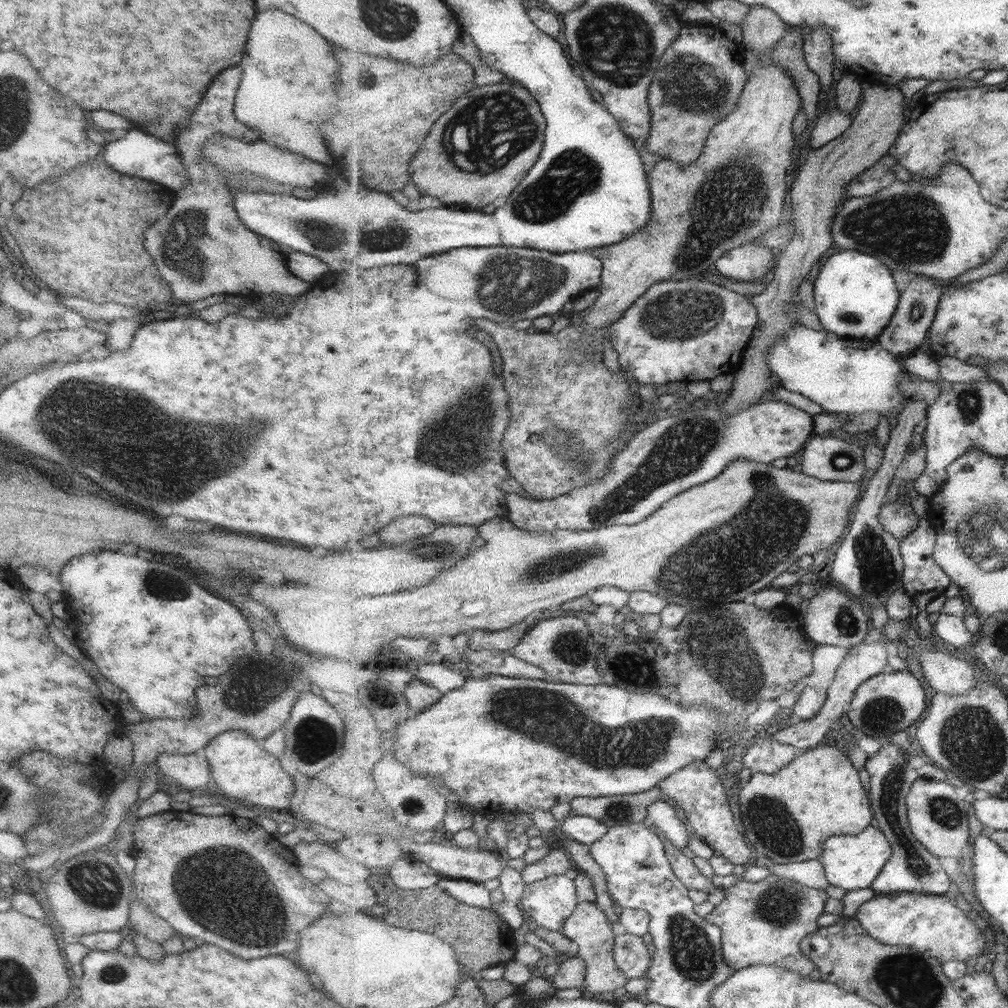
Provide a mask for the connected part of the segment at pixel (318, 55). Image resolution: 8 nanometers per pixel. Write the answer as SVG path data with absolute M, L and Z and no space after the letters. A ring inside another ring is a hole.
M272 8L255 13L249 25L244 53L239 66L242 70L242 77L234 96L232 108L235 120L256 130L259 140L267 142L277 149L286 150L291 154L299 154L309 160L317 160L321 164L331 164L333 158L319 132L323 120L335 112L333 106L337 104L337 94L333 88L339 82L339 76L337 76L339 64L331 54L331 44L305 22L297 20L286 12Z

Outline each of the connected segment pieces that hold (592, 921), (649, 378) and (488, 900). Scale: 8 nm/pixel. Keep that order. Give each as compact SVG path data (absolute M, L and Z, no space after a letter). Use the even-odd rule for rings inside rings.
M581 900L576 911L566 920L563 934L578 944L578 954L586 962L587 972L583 991L585 994L595 994L599 998L600 992L615 992L621 986L625 987L630 978L618 967L614 952L619 929L610 924L607 915L597 903Z
M700 277L693 279L685 279L680 281L659 281L656 282L640 299L635 301L631 308L623 312L621 318L618 318L607 330L611 343L619 354L619 363L621 369L630 372L640 384L665 384L669 382L677 382L680 380L695 382L695 380L710 381L722 374L735 373L741 367L746 349L752 341L756 328L760 322L760 313L757 307L751 302L751 296L747 294L738 294L733 290L728 290L719 284L711 283Z
M441 877L438 885L451 896L472 907L483 909L495 909L492 901L492 890L487 890L482 882L470 880L457 880L449 877Z

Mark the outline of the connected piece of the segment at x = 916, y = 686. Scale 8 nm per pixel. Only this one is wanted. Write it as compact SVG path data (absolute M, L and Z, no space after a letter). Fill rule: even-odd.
M906 670L881 673L863 682L855 697L847 707L847 717L851 723L871 736L889 736L901 732L919 720L927 710L927 696L923 684Z

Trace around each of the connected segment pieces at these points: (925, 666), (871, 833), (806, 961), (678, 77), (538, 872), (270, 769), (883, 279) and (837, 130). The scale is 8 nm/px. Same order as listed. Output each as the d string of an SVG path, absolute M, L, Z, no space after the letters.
M924 646L916 655L924 678L937 693L965 696L971 692L971 688L977 686L975 670L969 664L970 656L961 656L961 653L951 656Z
M869 825L855 836L841 835L829 838L820 860L826 864L826 875L831 885L839 886L845 891L861 890L872 886L892 858L893 851L892 842L886 834L878 827Z
M771 873L762 881L740 880L726 889L725 900L704 919L723 931L723 956L734 971L756 964L777 965L807 977L818 966L802 951L800 944L820 927L817 920L825 913L829 899L825 890L809 888Z
M709 24L685 26L673 46L663 55L658 70L648 96L652 112L652 130L645 149L675 161L681 167L687 167L697 163L703 155L705 142L711 130L727 116L731 116L739 106L741 95L744 94L750 79L750 73L745 67L745 49L742 43L729 40L719 26Z
M560 847L553 849L543 860L526 865L522 870L522 877L526 884L533 884L550 876L567 874L574 869L577 869L577 866L572 861L571 855Z
M227 730L214 736L202 749L209 765L214 790L236 799L237 804L264 810L287 811L294 782L281 769L279 759L265 752L255 739L241 730Z
M843 250L832 255L813 283L816 314L823 326L843 338L878 340L900 306L902 293L891 271L881 260L863 252Z
M837 106L827 109L813 125L810 131L810 142L813 149L821 149L842 136L852 125L854 113L846 113Z

